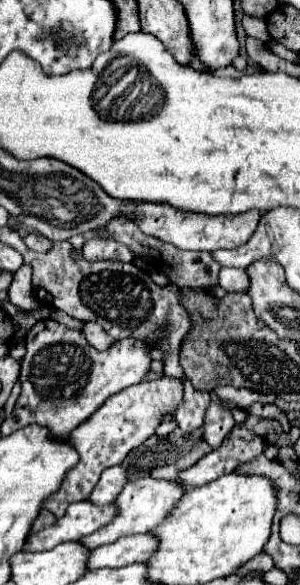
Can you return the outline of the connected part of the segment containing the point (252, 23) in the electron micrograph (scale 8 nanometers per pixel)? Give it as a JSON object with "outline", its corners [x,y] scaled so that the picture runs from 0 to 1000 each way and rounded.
{"outline":[[[817,27],[817,31],[810,31],[810,44],[817,44],[823,62],[837,62],[837,65],[857,65],[857,68],[870,68],[870,72],[897,72],[897,68],[903,68],[903,62],[897,62],[897,55],[890,55],[883,34]]]}

